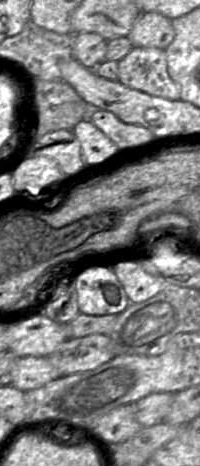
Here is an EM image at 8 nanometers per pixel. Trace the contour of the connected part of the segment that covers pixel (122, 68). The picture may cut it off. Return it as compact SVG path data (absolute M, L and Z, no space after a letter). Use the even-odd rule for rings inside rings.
M133 47L118 62L121 84L167 100L180 100L180 90L168 74L165 50Z

